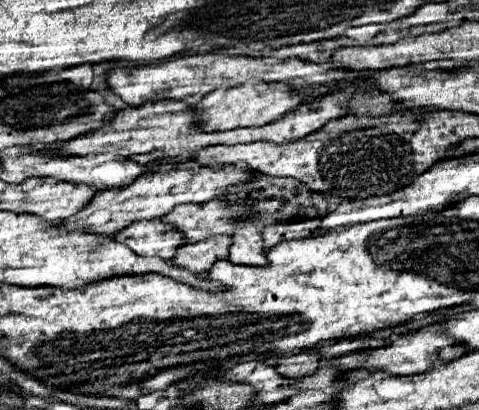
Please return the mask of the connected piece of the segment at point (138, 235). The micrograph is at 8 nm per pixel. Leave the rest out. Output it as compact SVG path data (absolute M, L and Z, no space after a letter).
M142 220L140 224L130 224L124 232L116 232L114 240L126 244L138 256L158 256L170 260L176 248L186 244L180 232L160 220Z

